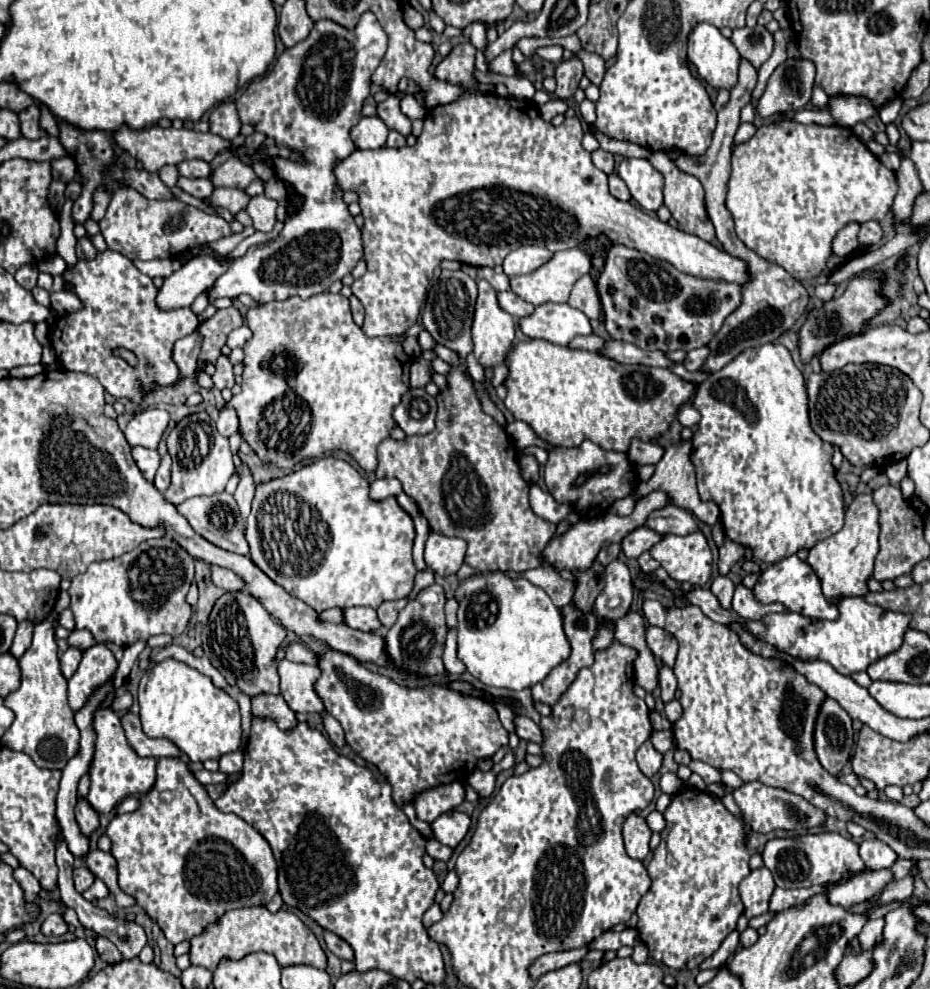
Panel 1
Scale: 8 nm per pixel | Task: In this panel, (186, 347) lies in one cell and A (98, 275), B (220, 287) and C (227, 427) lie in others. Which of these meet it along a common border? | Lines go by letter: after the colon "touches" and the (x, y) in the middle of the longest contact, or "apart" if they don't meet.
A: touches (172, 352)
B: apart
C: apart

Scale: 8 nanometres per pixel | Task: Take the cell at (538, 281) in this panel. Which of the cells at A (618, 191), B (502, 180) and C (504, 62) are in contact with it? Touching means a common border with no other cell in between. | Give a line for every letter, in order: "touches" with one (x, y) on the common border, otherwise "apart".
A: apart
B: touches (566, 248)
C: apart

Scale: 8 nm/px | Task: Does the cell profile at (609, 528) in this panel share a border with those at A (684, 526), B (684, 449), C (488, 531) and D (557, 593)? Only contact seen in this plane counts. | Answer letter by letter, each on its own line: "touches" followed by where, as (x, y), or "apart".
A: touches (652, 512)
B: touches (656, 490)
C: touches (545, 548)
D: touches (553, 566)

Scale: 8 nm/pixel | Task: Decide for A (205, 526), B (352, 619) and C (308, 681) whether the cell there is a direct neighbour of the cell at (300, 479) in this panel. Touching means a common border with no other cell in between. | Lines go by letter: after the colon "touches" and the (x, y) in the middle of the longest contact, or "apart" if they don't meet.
A: touches (245, 537)
B: touches (361, 605)
C: apart

